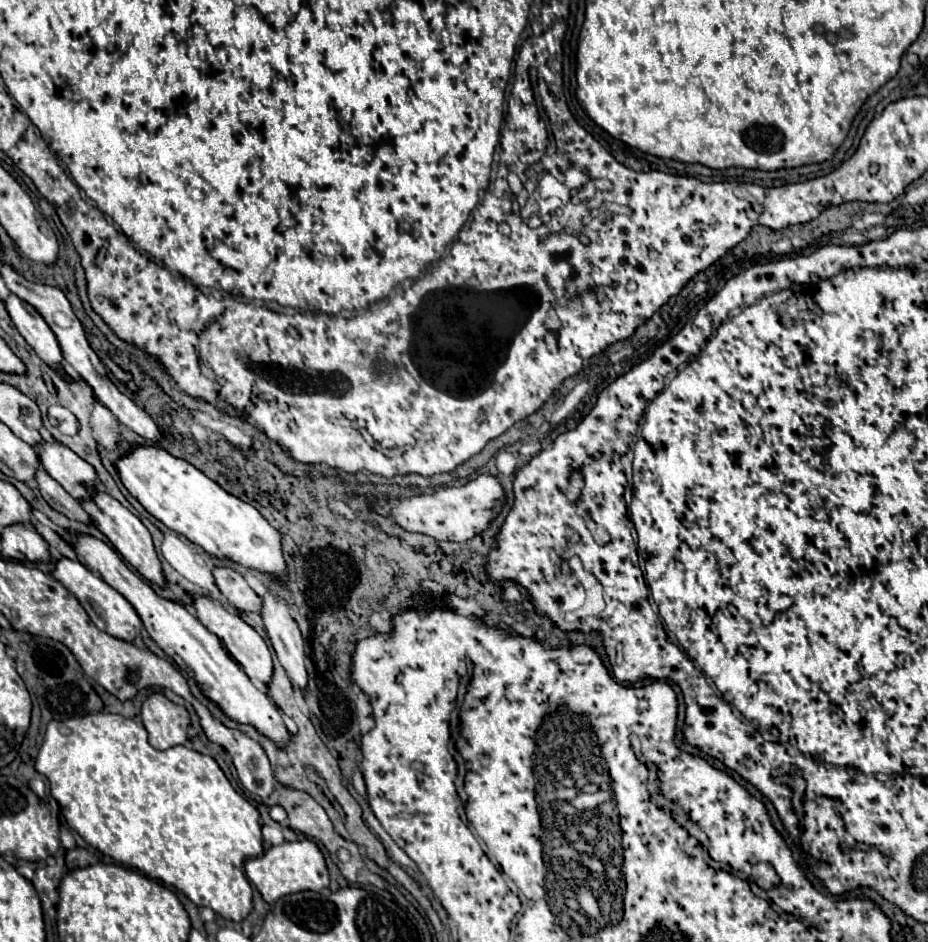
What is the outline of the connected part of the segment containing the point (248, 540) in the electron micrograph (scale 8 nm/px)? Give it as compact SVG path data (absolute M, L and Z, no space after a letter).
M138 446L116 460L116 470L126 490L162 524L202 546L216 558L230 558L258 572L270 572L276 578L286 576L280 550L280 534L250 504L222 490L214 480L190 462L168 454L158 446Z

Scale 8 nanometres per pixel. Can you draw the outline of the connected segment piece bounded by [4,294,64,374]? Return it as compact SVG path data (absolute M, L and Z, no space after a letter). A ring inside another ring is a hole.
M8 294L8 298L4 300L4 306L6 306L12 322L16 324L18 332L38 352L38 356L46 364L50 364L52 368L56 368L58 372L64 374L64 370L60 366L62 352L60 352L58 340L56 340L54 332L48 328L48 324L44 322L44 318L30 304L24 304L24 300L20 300L16 294Z

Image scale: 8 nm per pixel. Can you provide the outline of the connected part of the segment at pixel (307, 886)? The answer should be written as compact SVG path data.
M312 840L282 842L278 846L268 848L262 856L250 858L246 862L246 876L258 888L258 892L266 902L274 902L286 894L302 892L302 890L322 892L324 888L328 888L328 882L330 882L324 854L318 848L318 844Z

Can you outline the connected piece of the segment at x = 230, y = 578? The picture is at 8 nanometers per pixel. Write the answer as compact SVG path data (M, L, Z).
M216 566L212 568L214 580L218 590L224 594L224 598L238 610L250 610L260 614L260 598L258 594L248 586L242 574L228 566Z

